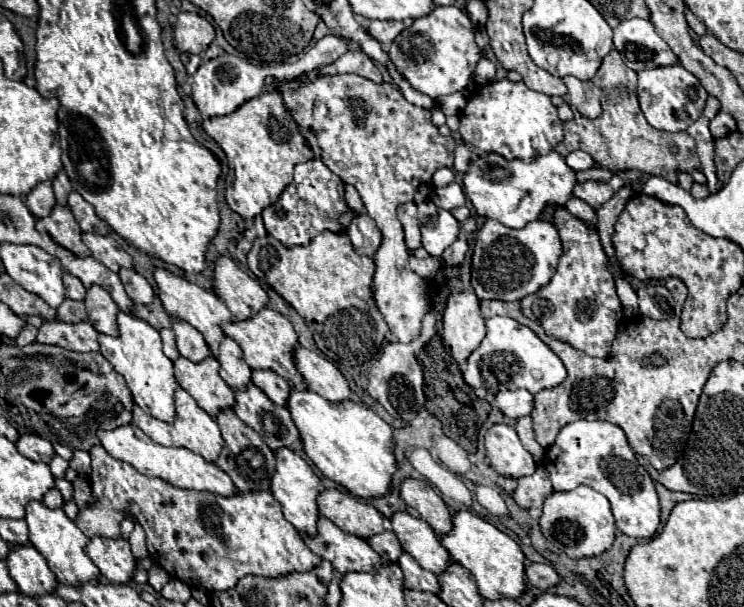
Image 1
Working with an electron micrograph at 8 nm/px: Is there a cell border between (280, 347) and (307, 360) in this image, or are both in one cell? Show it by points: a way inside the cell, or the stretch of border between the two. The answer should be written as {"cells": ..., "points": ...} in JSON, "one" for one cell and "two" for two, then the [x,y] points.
{"cells":"two","points":[[299,344],[297,347],[291,348],[291,360],[294,362],[295,370],[298,370],[299,376],[303,378],[303,382],[306,384],[307,390]]}

